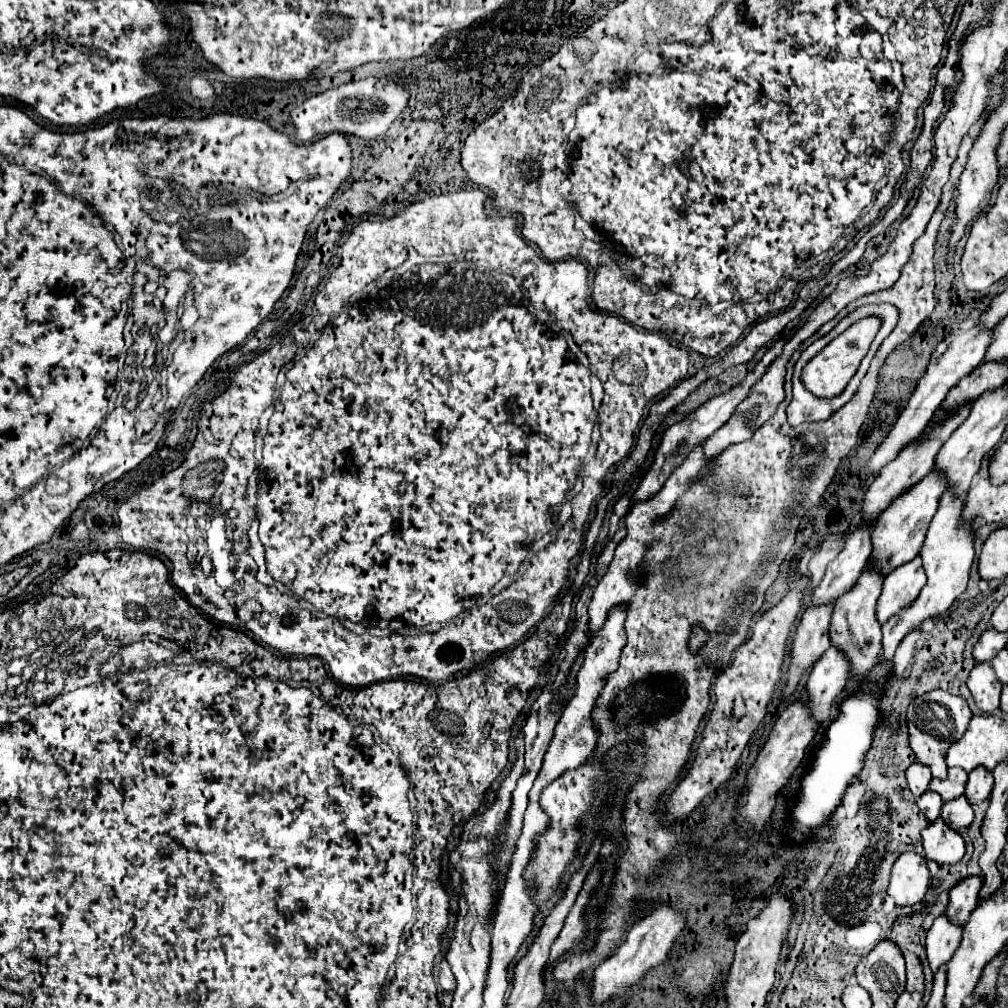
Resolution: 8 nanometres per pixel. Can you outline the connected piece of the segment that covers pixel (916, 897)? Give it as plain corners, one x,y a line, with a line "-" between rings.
907,851
893,863
887,893
893,897
895,905
915,905
925,897
929,885
931,875
925,857
915,851

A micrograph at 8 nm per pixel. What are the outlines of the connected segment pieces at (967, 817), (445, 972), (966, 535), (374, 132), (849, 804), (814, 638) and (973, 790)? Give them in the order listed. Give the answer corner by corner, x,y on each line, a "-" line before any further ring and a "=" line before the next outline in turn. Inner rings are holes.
965,795
957,797
957,799
951,799
949,803
943,803
943,809
941,809
941,817
945,819
945,823
955,829
955,831
961,831
965,827
971,825
973,821
973,807
971,803
965,799
=
445,959
439,965
439,985
445,991
453,991
455,989
455,975
451,973
451,967
449,967
449,963
=
943,493
939,501
939,511
935,513
931,521
927,535
925,535
925,543
919,551
923,559
923,569
927,575
927,585
921,589
919,597
915,599
915,603
911,603
911,607
907,607
905,611
899,611
883,625
883,657
889,661
893,659
895,649
899,647
899,643
903,641
907,633
917,629
925,619
945,613
953,605
953,601
967,589
969,569
975,557
975,549
973,549
971,525
961,523
963,505
965,505
965,499
955,497
953,493
=
369,77
309,97
305,103
297,105
291,111
291,123
295,125
295,137
301,143
307,143
315,137
335,133
335,131
343,135
357,135
361,139
375,139
377,135
383,135
391,127
391,123
407,107
407,101
409,101
409,93
403,87
387,79
=
855,779
855,781
847,787
845,797
843,797
843,807
845,807
847,817
853,817
853,815
857,813
859,803
861,803
861,799
863,799
863,793
865,793
865,785
863,785
859,779
=
833,605
809,607
807,611
803,611
791,643
791,663
785,677
785,689
781,697
783,701
787,701
795,693
801,675
813,667
813,663
823,655
825,649
829,649
831,613
833,613
=
975,767
971,773
969,773
969,781
967,781
967,787
965,787
965,795
971,803
981,803
989,797
993,789
993,775
987,767

